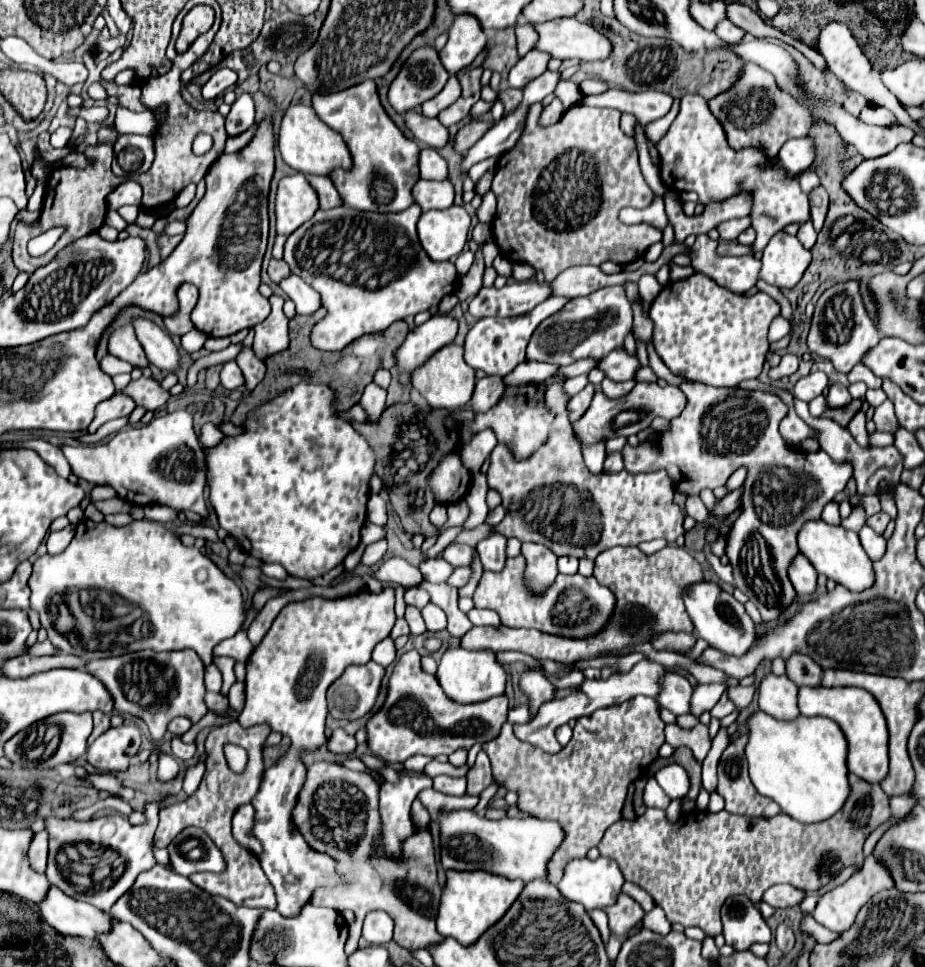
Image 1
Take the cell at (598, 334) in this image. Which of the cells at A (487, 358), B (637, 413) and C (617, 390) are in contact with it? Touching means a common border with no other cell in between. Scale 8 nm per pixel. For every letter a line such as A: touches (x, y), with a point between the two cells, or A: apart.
A: touches (540, 323)
B: apart
C: apart

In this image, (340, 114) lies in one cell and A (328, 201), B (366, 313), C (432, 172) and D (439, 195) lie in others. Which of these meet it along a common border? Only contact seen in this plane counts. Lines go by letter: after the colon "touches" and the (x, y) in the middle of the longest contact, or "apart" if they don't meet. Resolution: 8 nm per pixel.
A: touches (336, 190)
B: touches (377, 211)
C: touches (417, 162)
D: touches (411, 190)

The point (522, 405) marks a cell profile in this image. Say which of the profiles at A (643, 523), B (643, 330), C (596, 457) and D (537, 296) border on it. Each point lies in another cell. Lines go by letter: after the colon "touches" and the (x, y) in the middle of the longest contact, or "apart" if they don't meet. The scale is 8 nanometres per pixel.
A: touches (541, 444)
B: apart
C: apart
D: apart

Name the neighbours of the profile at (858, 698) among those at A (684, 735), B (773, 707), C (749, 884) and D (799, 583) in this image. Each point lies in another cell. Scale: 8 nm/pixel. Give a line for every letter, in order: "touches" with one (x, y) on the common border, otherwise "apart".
A: apart
B: touches (797, 700)
C: touches (863, 778)
D: apart

